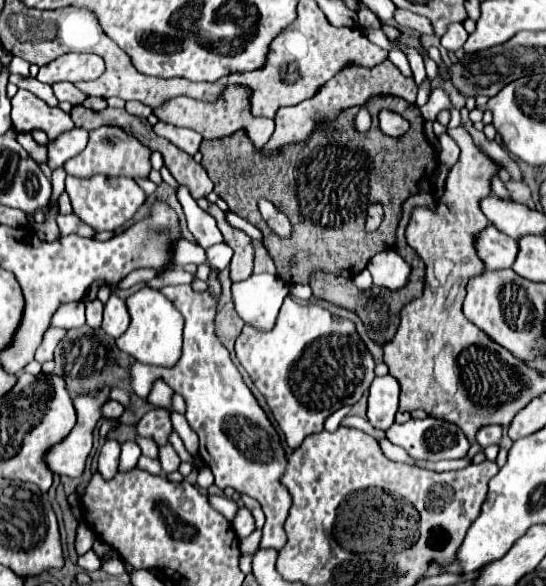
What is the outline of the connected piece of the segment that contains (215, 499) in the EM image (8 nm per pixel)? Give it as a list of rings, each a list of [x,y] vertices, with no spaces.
[[[207,495],[211,501],[211,507],[215,507],[219,513],[223,513],[229,521],[233,519],[235,511],[237,511],[237,503],[229,497],[219,497],[219,495]]]

